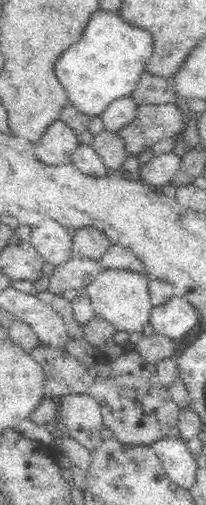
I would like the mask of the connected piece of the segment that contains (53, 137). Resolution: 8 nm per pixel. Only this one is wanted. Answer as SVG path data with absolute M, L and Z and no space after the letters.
M59 116L42 131L36 141L38 158L48 164L64 164L71 161L73 150L79 145L78 133Z

